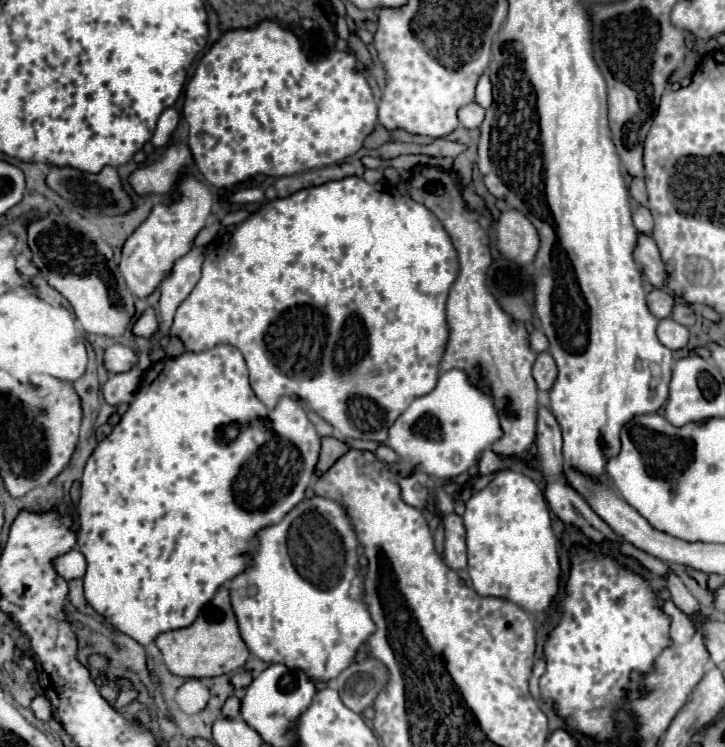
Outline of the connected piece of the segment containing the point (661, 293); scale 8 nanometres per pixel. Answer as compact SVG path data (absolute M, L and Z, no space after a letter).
M654 289L646 295L646 301L648 301L648 309L654 317L658 317L658 319L670 317L672 307L674 307L674 299L670 293L666 293L664 289Z

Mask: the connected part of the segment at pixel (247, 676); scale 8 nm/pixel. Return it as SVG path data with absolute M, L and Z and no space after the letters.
M238 671L232 675L232 685L236 689L246 689L252 683L252 673L250 671Z

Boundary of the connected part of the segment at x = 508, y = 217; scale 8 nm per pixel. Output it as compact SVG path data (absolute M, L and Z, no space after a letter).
M510 209L498 219L496 247L508 261L526 267L534 261L538 251L538 233L532 223L516 209Z

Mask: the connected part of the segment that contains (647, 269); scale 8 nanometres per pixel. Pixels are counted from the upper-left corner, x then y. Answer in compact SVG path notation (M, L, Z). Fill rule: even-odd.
M638 233L638 243L634 247L634 261L638 263L640 271L654 287L664 287L664 279L666 279L664 263L660 259L658 245L654 243L654 239L650 235Z

